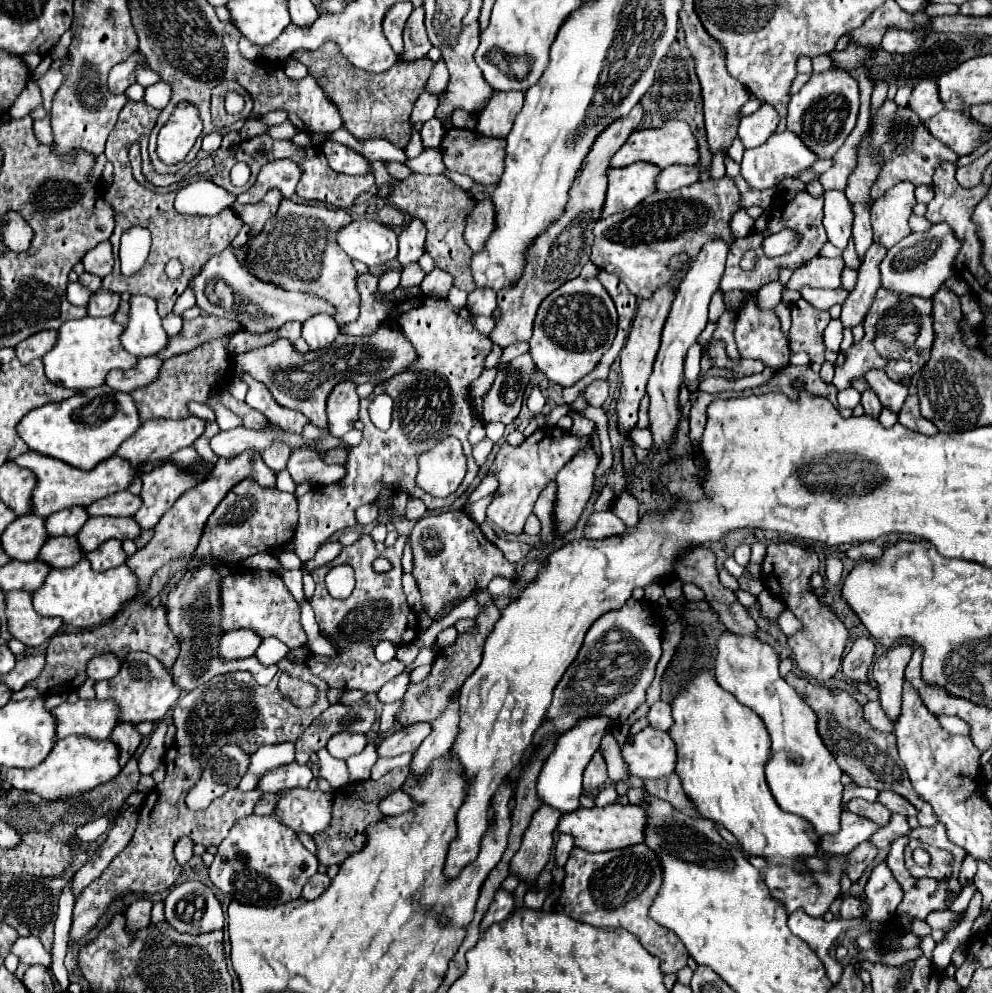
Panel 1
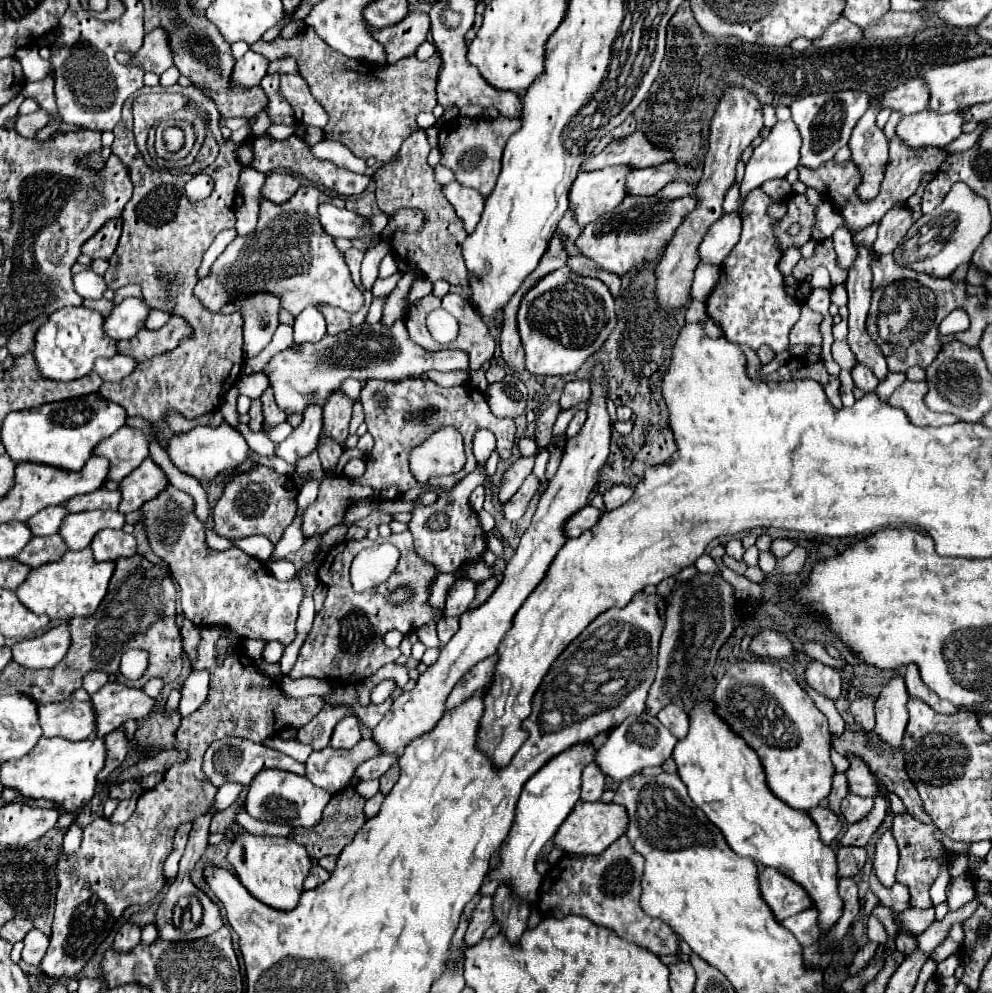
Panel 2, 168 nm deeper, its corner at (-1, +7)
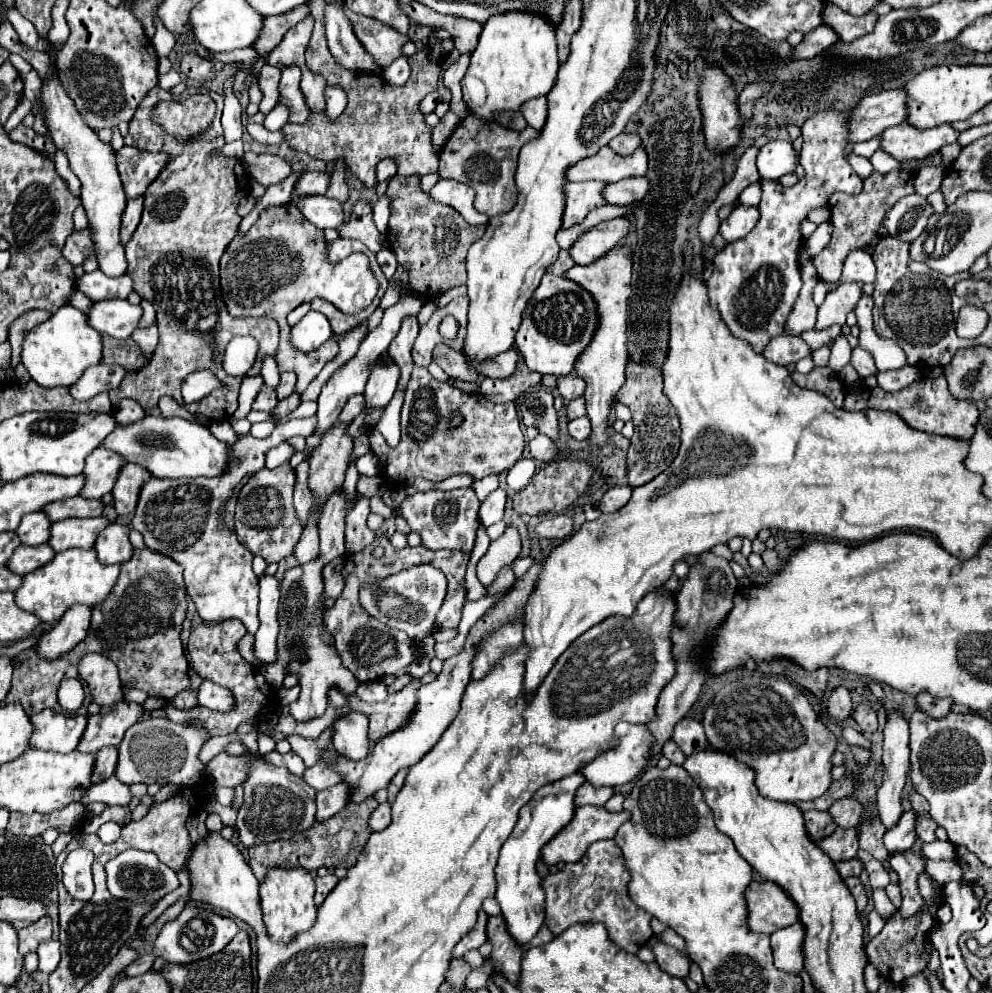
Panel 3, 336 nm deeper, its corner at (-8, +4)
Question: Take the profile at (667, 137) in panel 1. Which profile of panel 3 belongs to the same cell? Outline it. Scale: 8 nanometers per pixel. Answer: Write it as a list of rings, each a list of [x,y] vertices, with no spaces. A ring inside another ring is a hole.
[[[605,146],[605,148],[599,148],[597,154],[575,162],[571,168],[567,168],[565,174],[567,174],[567,182],[599,180],[605,184],[617,182],[629,176],[645,176],[647,174],[647,152],[643,146],[639,146],[635,154],[623,158]]]

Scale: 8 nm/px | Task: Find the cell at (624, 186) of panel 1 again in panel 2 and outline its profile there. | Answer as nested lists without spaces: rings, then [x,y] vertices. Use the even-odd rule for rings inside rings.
[[[618,165],[618,167],[606,167],[606,169],[598,169],[598,171],[578,173],[578,177],[570,189],[570,207],[574,207],[576,219],[582,227],[586,227],[594,219],[598,219],[602,213],[608,213],[622,203],[622,199],[628,195],[624,181],[626,181],[626,173],[630,173],[630,171],[632,171],[630,167]]]

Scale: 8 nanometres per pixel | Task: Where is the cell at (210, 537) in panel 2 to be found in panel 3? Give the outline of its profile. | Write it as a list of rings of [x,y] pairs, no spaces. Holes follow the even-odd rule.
[[[123,398],[115,404],[113,408],[113,416],[117,422],[137,422],[145,416],[145,410],[135,402],[135,400],[129,400],[129,398]]]

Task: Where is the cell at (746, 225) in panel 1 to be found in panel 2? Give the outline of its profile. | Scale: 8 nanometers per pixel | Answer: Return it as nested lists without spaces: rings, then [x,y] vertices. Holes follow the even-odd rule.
[[[778,121],[746,163],[746,173],[740,185],[742,203],[750,189],[760,187],[764,181],[786,177],[786,173],[792,171],[800,161],[800,147],[802,137],[794,121]]]

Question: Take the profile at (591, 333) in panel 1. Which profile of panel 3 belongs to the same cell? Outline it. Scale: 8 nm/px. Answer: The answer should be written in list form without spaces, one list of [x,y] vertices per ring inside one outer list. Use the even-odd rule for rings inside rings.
[[[545,274],[523,312],[523,322],[515,336],[515,348],[521,352],[529,370],[539,374],[565,376],[573,372],[573,364],[577,356],[589,346],[595,328],[597,306],[589,292],[563,276]]]

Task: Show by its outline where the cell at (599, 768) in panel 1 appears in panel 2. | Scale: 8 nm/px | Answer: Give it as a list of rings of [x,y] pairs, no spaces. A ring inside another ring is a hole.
[[[590,763],[582,773],[582,801],[598,801],[602,793],[604,793],[604,777],[602,773],[598,773],[598,765]]]

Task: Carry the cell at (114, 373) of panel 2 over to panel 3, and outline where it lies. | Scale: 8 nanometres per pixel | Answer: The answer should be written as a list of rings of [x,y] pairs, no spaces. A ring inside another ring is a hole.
[[[95,364],[89,366],[81,378],[77,380],[77,384],[69,386],[69,392],[75,400],[91,400],[93,396],[101,394],[101,392],[109,392],[113,388],[119,386],[119,382],[123,380],[125,370],[121,366],[105,366],[105,364]]]

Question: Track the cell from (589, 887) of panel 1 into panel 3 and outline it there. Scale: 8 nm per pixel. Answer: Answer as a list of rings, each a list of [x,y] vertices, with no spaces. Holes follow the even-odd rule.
[[[599,840],[591,844],[579,862],[567,864],[565,870],[559,870],[557,874],[549,874],[543,878],[541,886],[545,890],[547,928],[557,936],[573,924],[601,922],[605,924],[613,944],[621,946],[625,952],[635,954],[653,936],[649,926],[651,914],[633,904],[633,900],[627,896],[627,884],[629,872],[625,868],[619,846],[613,840]]]

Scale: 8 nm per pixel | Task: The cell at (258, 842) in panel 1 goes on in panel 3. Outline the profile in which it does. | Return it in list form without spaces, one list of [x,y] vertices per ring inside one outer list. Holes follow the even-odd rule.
[[[303,868],[269,870],[269,874],[265,876],[265,880],[259,886],[259,896],[261,896],[263,922],[265,922],[265,928],[267,928],[267,934],[271,940],[275,940],[279,944],[289,944],[301,932],[313,928],[315,918],[317,918],[317,906],[313,902],[313,894],[315,894],[315,882],[307,870],[303,870]]]

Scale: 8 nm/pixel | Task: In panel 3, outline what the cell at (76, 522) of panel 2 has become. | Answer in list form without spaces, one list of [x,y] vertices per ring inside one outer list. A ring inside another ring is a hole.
[[[67,518],[51,524],[51,536],[47,544],[55,552],[63,552],[69,548],[91,550],[99,532],[109,526],[109,520],[99,518]]]

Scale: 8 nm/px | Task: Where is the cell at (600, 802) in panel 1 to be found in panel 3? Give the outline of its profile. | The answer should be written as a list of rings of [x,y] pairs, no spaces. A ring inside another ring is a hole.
[[[571,774],[565,776],[553,784],[545,784],[541,786],[533,800],[523,806],[521,810],[521,818],[517,822],[517,828],[513,830],[513,834],[507,838],[507,842],[501,848],[501,856],[499,856],[499,864],[495,868],[497,874],[497,902],[503,910],[503,918],[507,924],[509,934],[513,936],[513,940],[527,948],[529,942],[533,940],[533,936],[539,932],[539,928],[543,926],[545,920],[545,892],[541,888],[541,878],[535,870],[535,862],[539,858],[541,848],[565,826],[569,824],[573,812],[575,812],[575,790],[583,784],[583,776],[581,774]]]

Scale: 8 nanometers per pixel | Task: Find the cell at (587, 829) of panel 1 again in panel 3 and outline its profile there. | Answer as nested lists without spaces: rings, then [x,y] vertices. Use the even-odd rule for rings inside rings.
[[[579,806],[579,808],[575,808],[575,814],[573,814],[571,822],[553,840],[549,840],[549,844],[541,850],[541,860],[547,866],[559,864],[559,862],[577,862],[587,852],[589,844],[593,844],[597,840],[613,838],[615,832],[619,830],[619,826],[625,824],[627,820],[629,820],[627,810],[613,814],[613,812],[607,812],[605,808],[599,808],[599,806]]]

